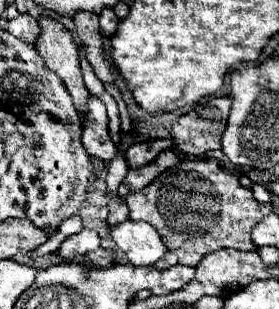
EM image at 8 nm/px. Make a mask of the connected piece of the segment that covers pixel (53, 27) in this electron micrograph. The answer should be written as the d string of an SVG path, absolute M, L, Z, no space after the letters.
M39 17L39 31L41 33L35 41L37 51L47 61L47 65L51 65L51 69L65 81L77 111L83 113L83 105L87 103L89 91L83 83L77 45L73 41L71 31L51 17Z

